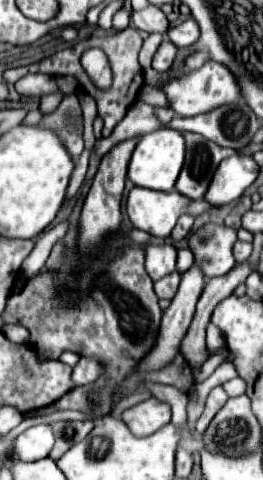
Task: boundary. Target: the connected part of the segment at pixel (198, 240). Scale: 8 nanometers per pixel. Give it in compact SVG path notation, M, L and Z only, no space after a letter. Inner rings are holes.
M206 223L188 237L188 249L202 263L202 273L212 279L226 275L234 265L232 245L236 243L236 229L216 223Z

